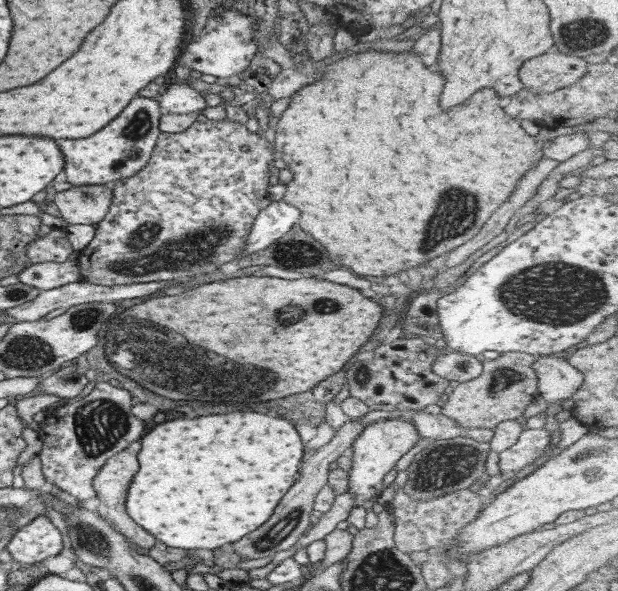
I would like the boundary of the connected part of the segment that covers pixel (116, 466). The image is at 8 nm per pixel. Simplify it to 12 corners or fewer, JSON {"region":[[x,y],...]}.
{"region":[[140,445],[108,457],[92,478],[96,512],[128,543],[156,539],[124,509]]}

